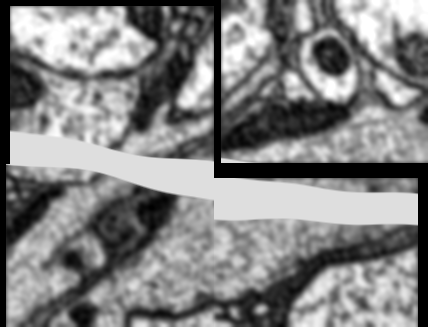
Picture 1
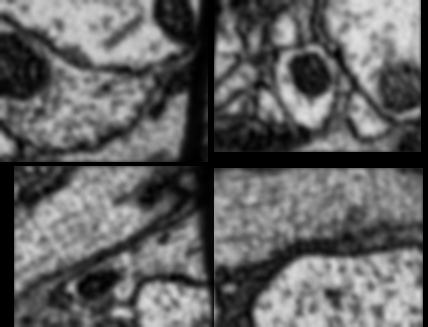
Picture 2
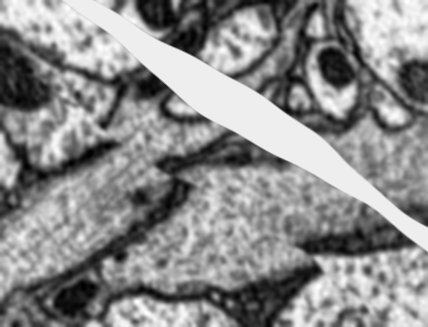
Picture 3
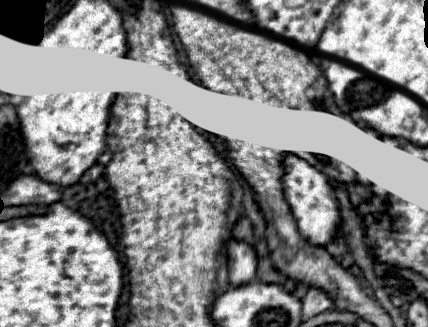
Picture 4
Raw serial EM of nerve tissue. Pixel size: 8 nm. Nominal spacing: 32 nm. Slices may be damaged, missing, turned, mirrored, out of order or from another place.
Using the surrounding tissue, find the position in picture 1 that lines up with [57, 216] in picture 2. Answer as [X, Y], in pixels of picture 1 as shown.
[38, 244]

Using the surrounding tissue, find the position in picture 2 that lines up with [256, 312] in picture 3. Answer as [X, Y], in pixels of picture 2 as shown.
[231, 294]

